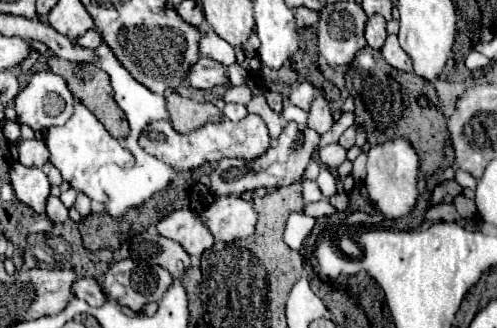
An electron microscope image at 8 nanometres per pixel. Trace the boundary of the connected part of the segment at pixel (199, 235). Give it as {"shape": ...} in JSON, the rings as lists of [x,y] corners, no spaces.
{"shape":[[[181,208],[181,210],[175,210],[173,214],[165,216],[157,224],[157,230],[159,230],[159,234],[181,242],[181,246],[185,246],[185,250],[191,256],[203,254],[205,250],[209,250],[215,244],[215,238],[209,232],[205,220],[199,214],[191,212],[189,208]]]}

